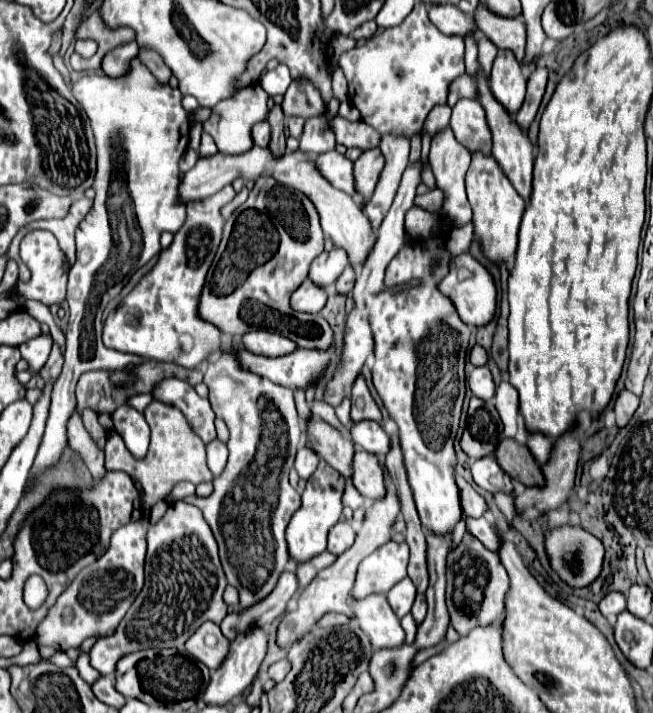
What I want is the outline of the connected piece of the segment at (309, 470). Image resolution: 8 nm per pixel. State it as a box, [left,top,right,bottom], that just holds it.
[294,446,318,480]

